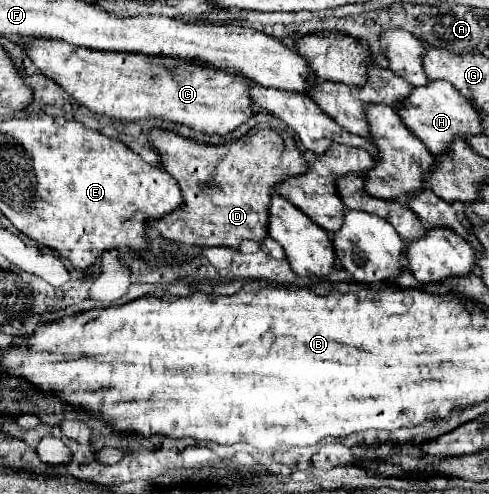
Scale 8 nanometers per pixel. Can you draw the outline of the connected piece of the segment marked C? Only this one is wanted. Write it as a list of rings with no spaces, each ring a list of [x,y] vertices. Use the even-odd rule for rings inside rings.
[[[34,42],[28,48],[28,56],[38,66],[38,70],[60,84],[70,96],[96,114],[104,114],[114,120],[148,120],[160,118],[172,124],[184,124],[190,130],[208,134],[208,136],[228,136],[238,126],[246,124],[256,110],[250,98],[250,88],[254,82],[236,74],[228,74],[218,68],[208,68],[198,62],[182,62],[168,56],[146,56],[146,54],[126,54],[126,52],[104,52],[104,50],[86,50],[80,46],[66,46],[66,42]]]

